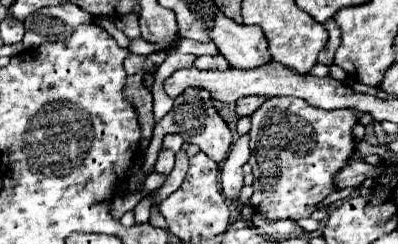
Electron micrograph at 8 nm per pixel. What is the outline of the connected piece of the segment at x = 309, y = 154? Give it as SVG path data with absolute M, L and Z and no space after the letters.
M270 97L260 105L258 111L252 113L252 129L250 129L250 167L254 175L254 193L250 197L250 205L254 211L270 221L278 219L304 219L310 217L316 207L336 191L334 177L336 173L350 161L354 155L354 135L352 127L358 117L352 109L318 109L308 105L296 97Z

